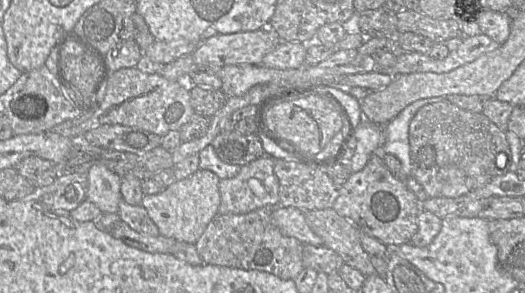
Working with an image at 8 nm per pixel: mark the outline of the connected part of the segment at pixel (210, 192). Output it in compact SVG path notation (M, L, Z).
M198 169L194 174L177 180L154 195L144 195L142 206L158 227L160 235L195 245L210 221L219 213L220 179L209 170Z

